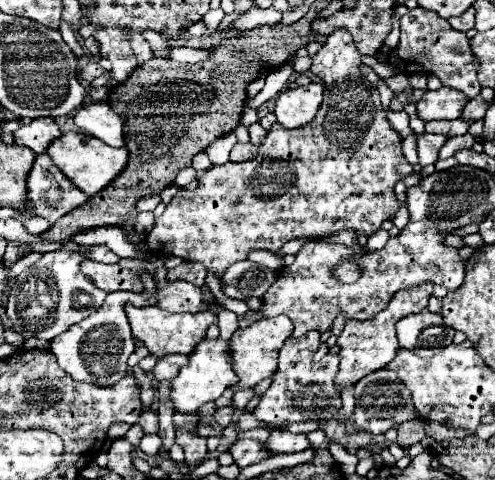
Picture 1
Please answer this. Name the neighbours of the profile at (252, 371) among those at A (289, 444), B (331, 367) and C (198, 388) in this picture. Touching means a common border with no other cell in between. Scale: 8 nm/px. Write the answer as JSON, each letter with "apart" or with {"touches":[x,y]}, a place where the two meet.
{"A":"apart","B":{"touches":[277,356]},"C":{"touches":[231,366]}}

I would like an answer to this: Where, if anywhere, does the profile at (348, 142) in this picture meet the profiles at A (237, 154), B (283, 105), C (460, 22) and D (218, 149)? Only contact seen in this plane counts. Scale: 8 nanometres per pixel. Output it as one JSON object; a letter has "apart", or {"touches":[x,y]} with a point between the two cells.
{"A":{"touches":[245,160]},"B":{"touches":[314,115]},"C":"apart","D":{"touches":[220,164]}}

